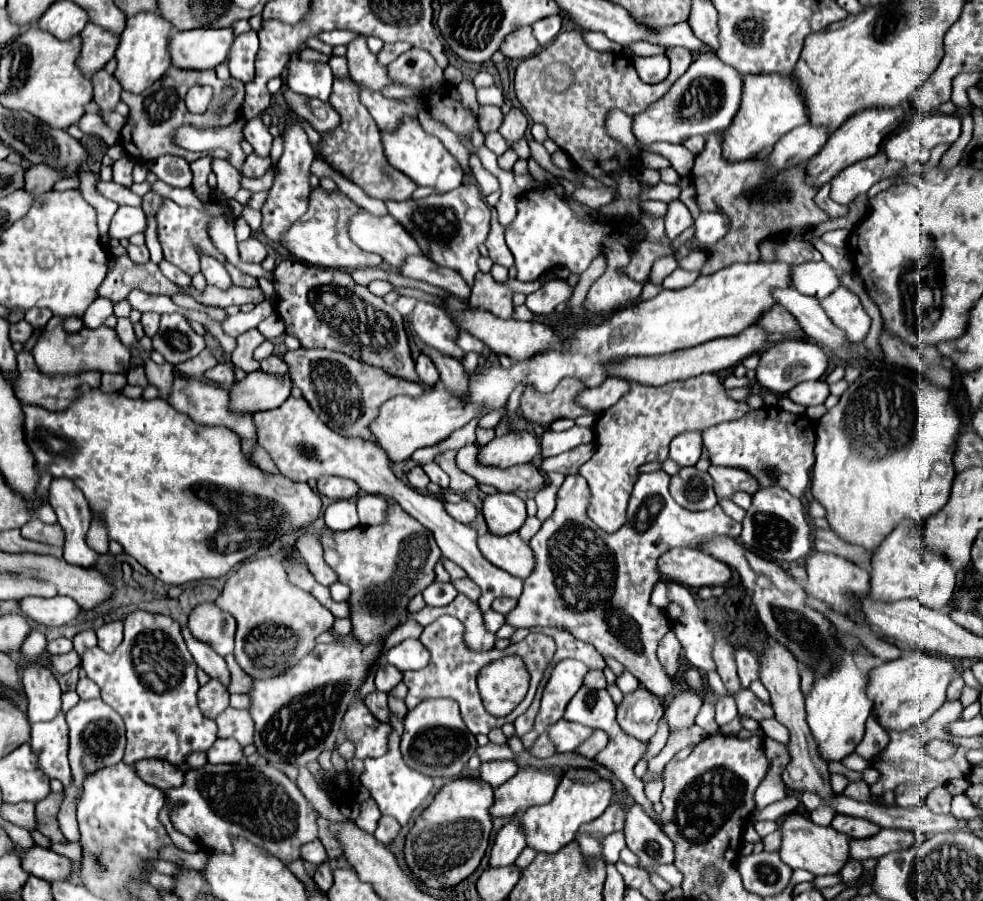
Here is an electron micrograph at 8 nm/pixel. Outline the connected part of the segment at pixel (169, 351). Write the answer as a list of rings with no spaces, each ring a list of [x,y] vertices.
[[[163,314],[159,332],[153,336],[153,348],[175,366],[197,356],[205,348],[205,338],[199,336],[181,314]]]

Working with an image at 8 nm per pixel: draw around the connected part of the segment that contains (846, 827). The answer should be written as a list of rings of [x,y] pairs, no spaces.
[[[837,814],[833,818],[831,826],[837,832],[847,834],[849,838],[869,838],[869,836],[875,836],[881,830],[881,826],[877,826],[877,824],[869,822],[869,820],[853,818],[853,816],[843,816],[843,814]]]

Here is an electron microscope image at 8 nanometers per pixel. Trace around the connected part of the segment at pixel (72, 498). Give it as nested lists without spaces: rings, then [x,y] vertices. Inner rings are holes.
[[[53,480],[49,504],[65,530],[65,560],[77,566],[95,566],[99,554],[87,544],[91,510],[83,492],[71,480]]]

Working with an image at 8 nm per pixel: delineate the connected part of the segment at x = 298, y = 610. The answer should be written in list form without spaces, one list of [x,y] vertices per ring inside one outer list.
[[[273,556],[245,560],[231,572],[215,604],[237,620],[233,656],[253,678],[275,676],[297,664],[297,660],[313,650],[317,636],[323,634],[325,628],[331,628],[335,620],[309,592],[289,584],[281,560]]]

